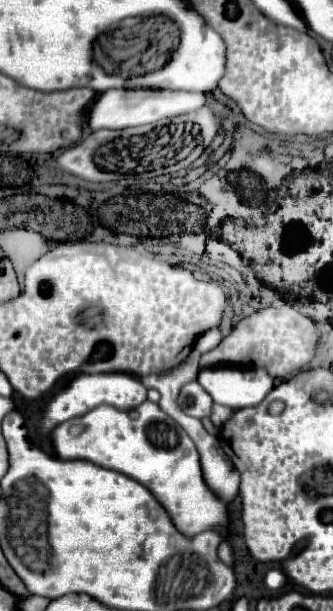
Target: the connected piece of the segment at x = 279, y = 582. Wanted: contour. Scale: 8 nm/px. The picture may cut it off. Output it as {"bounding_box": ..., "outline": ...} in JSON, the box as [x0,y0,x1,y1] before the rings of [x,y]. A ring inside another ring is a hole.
{"bounding_box":[265,570,285,590],"outline":[[[269,570],[265,576],[265,584],[269,590],[277,590],[285,584],[285,574],[281,570]]]}

